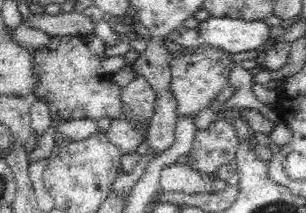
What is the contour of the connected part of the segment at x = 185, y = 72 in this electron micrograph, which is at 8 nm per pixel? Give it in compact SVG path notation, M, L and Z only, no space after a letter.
M201 43L197 47L187 49L191 50L190 54L173 55L170 60L169 93L173 97L174 106L179 117L188 114L196 116L204 108L211 107L212 101L220 94L223 86L229 82L231 68L238 65L231 60L229 52L219 47Z

